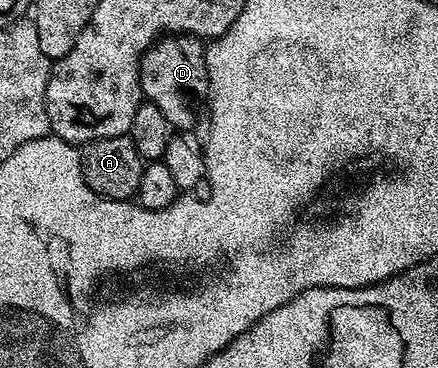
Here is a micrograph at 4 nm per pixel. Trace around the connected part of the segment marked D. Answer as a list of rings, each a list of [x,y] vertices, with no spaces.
[[[186,34],[164,35],[144,52],[143,61],[139,64],[139,81],[146,103],[157,106],[172,129],[193,127],[209,96],[204,41]]]

